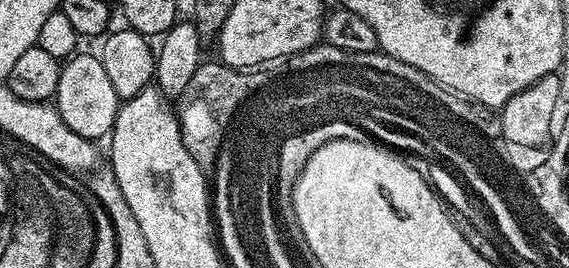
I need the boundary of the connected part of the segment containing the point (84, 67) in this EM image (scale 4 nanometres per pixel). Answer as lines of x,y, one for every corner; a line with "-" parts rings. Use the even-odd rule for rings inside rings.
74,54
61,64
55,105
70,130
85,140
97,142
100,136
108,137
118,123
119,101
107,74
103,71
100,55
81,55

